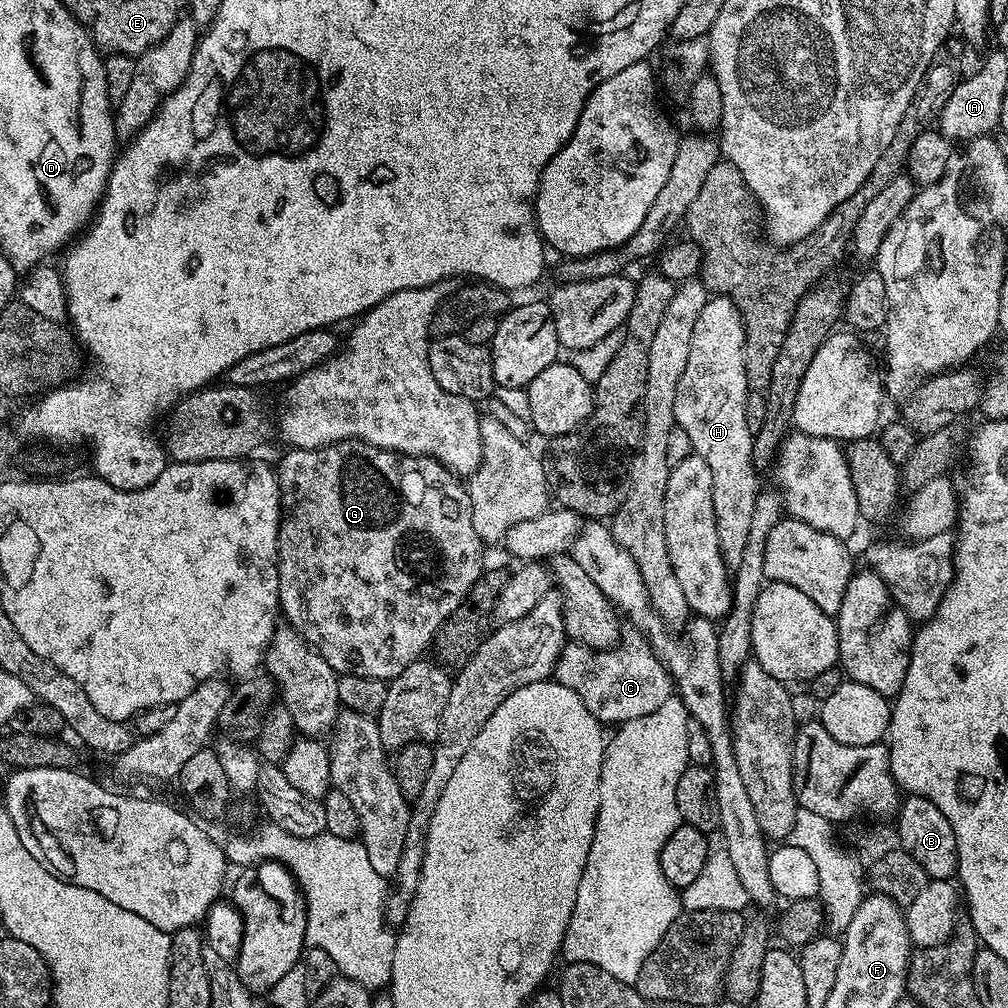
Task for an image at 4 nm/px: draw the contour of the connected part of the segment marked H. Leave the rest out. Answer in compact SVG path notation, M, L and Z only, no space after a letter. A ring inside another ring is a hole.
M713 295L702 306L698 322L694 322L694 334L690 338L690 358L686 358L686 370L678 378L678 390L674 394L674 418L676 426L686 430L693 453L710 466L712 497L714 498L714 522L718 526L718 542L722 558L729 569L735 570L742 562L742 550L750 534L750 521L754 515L754 498L758 491L758 473L751 462L753 432L746 426L746 398L748 371L744 365L744 320L728 296Z

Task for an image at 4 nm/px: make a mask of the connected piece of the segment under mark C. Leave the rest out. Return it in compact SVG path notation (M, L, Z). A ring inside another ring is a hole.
M577 642L565 643L554 673L556 682L574 690L590 714L608 726L642 718L650 710L658 710L674 694L672 676L651 647L635 648L632 644L620 647L608 646L601 650Z

